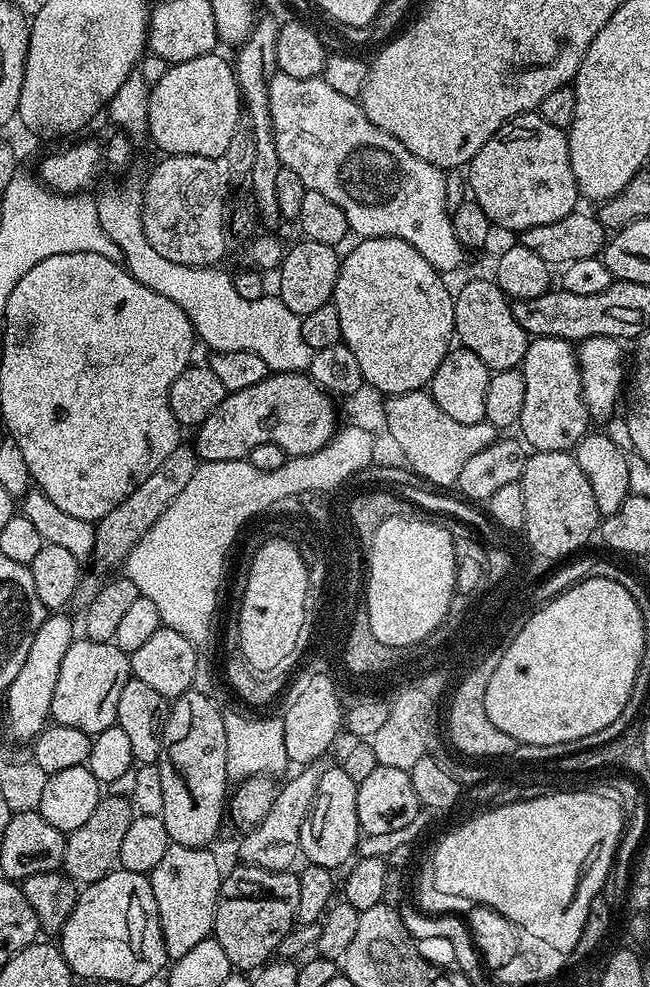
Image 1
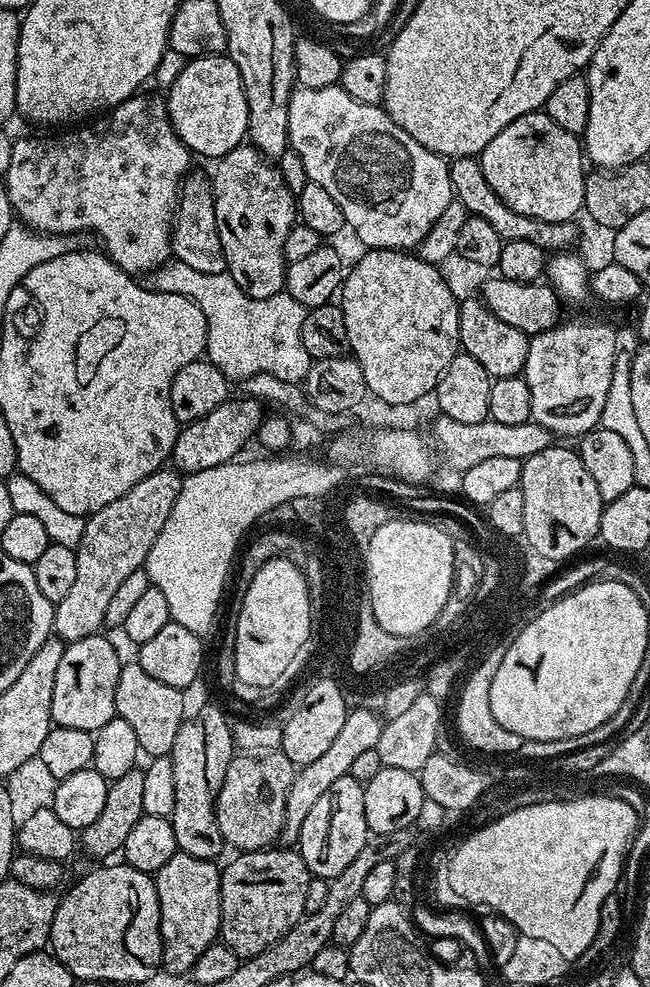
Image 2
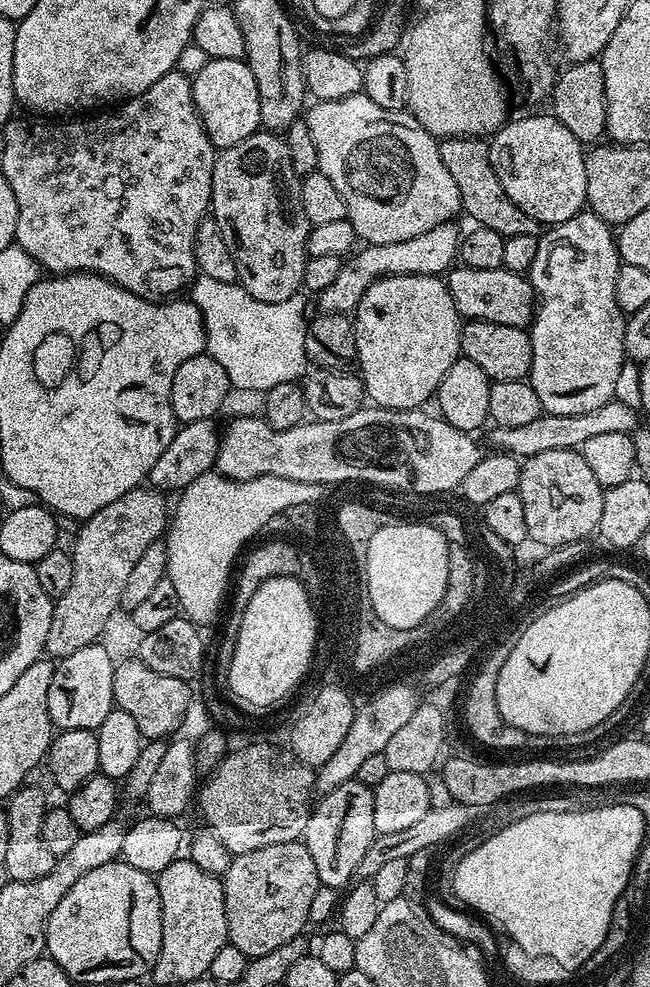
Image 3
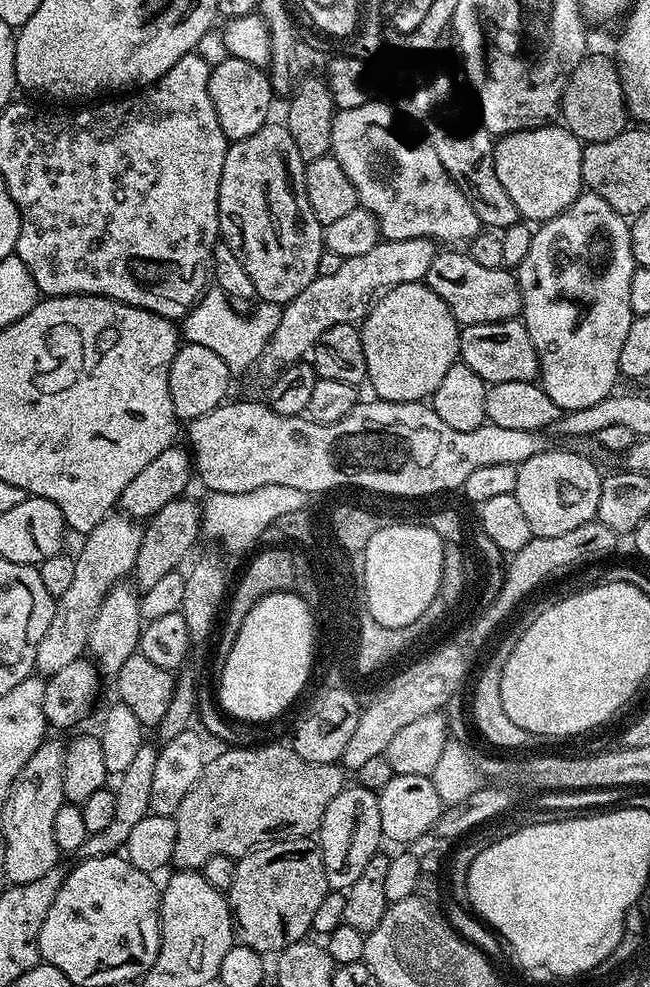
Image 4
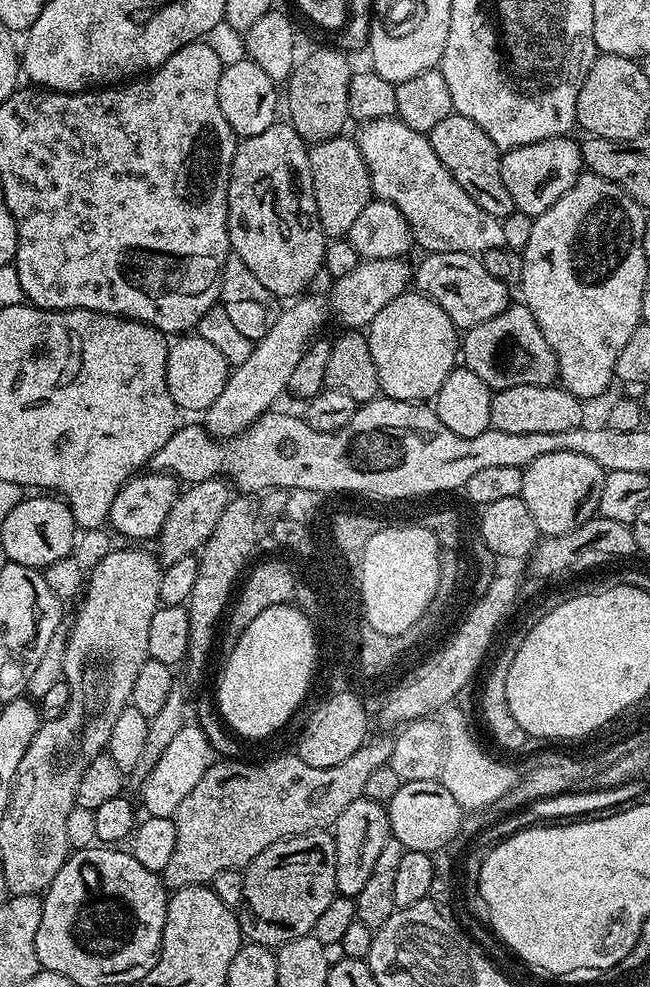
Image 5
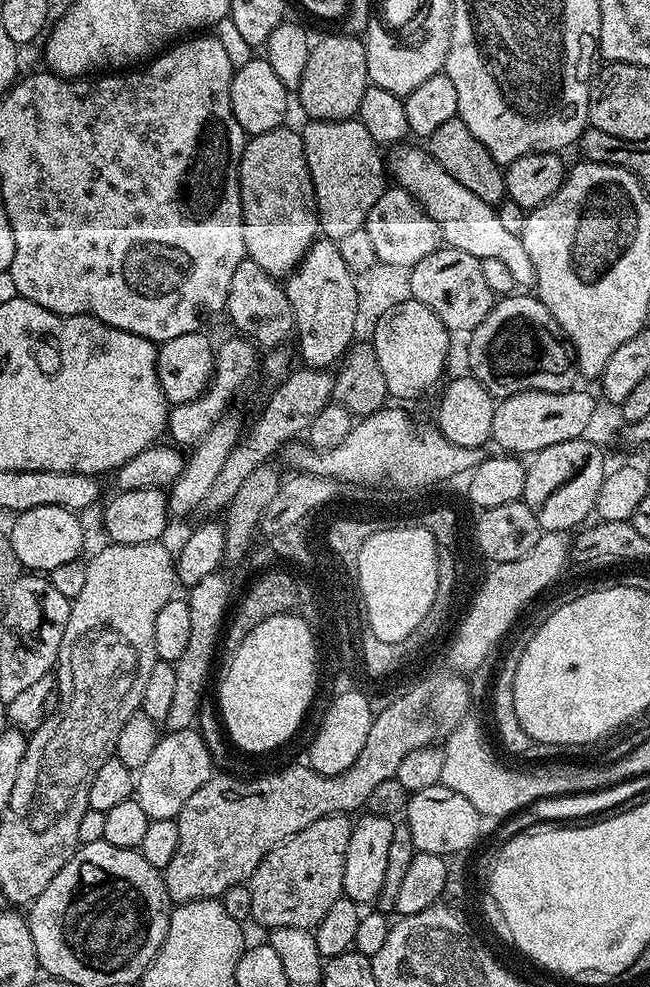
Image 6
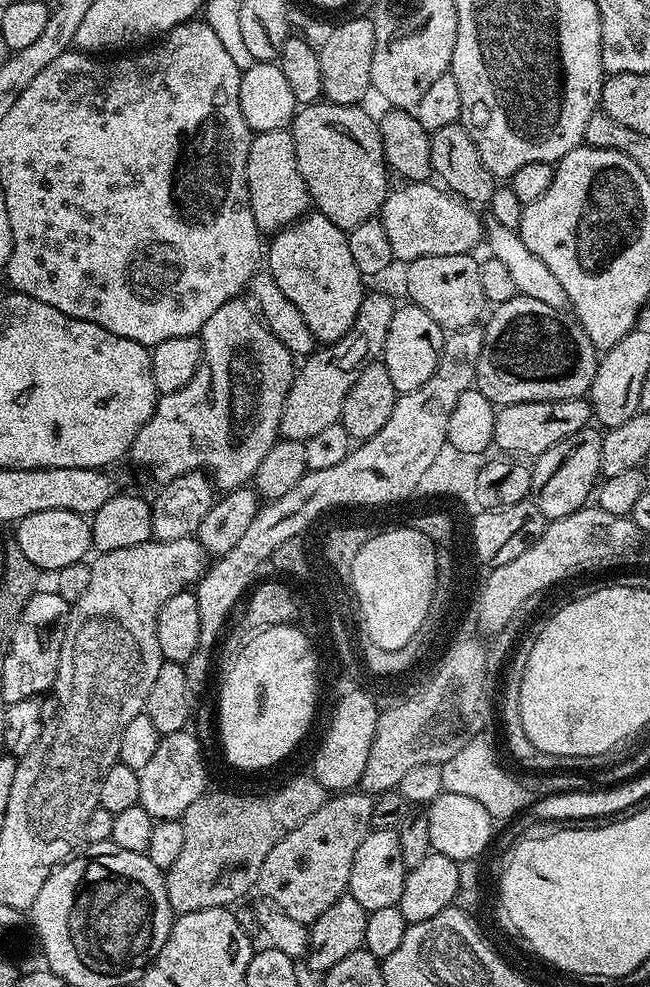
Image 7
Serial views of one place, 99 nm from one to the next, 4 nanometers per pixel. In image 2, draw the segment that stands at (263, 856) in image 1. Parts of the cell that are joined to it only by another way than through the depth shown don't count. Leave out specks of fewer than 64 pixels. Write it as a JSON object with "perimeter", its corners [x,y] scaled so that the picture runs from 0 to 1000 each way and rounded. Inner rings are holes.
{"perimeter":[[[543,716],[535,722],[526,741],[515,746],[512,754],[505,757],[485,772],[466,775],[449,787],[449,798],[443,801],[443,812],[440,813],[440,825],[437,826],[437,839],[431,843],[431,851],[438,856],[454,856],[454,851],[460,849],[462,842],[468,839],[468,834],[474,831],[474,826],[486,819],[486,814],[497,812],[509,803],[514,792],[520,788],[537,785],[543,771],[562,760],[577,758],[582,748],[588,744],[592,730],[583,720],[571,721],[566,717]]]}

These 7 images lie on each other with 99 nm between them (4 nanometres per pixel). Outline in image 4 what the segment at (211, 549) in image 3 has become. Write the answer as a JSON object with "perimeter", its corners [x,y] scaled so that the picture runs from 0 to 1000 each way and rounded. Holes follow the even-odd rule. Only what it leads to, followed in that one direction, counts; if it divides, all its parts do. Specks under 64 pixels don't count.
{"perimeter":[[[397,492],[378,501],[325,499],[311,511],[311,539],[326,547],[340,547],[357,559],[382,555],[394,546],[405,544],[406,533],[431,519],[446,517],[449,510],[460,508],[458,497],[448,492]]]}

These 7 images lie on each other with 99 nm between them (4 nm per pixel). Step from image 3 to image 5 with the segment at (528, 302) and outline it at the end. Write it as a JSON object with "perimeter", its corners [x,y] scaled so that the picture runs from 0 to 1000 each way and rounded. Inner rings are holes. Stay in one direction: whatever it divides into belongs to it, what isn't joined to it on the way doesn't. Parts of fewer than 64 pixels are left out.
{"perimeter":[[[662,255],[654,263],[638,268],[637,288],[660,300],[702,328],[703,333],[718,334],[772,318],[783,312],[783,289],[774,288],[742,270],[737,258],[723,255]]]}

